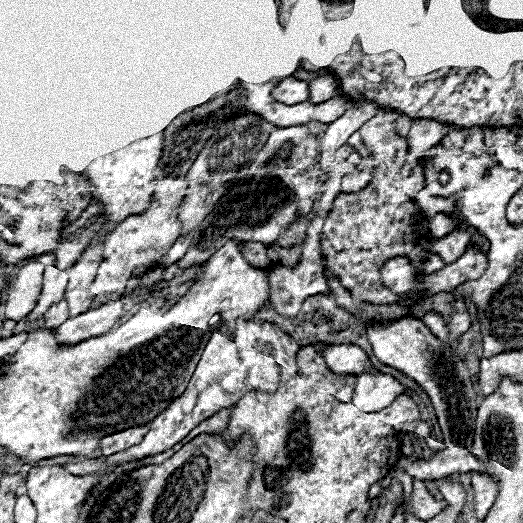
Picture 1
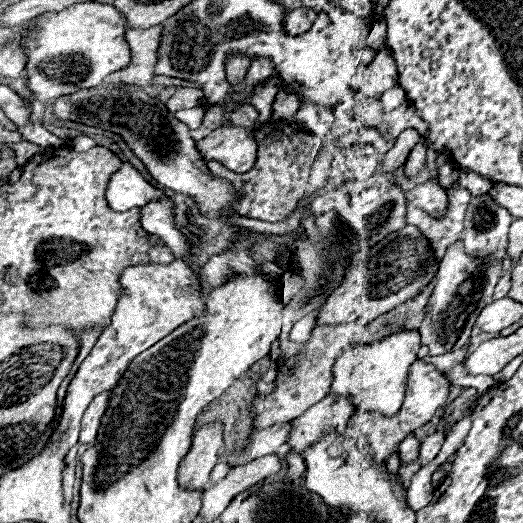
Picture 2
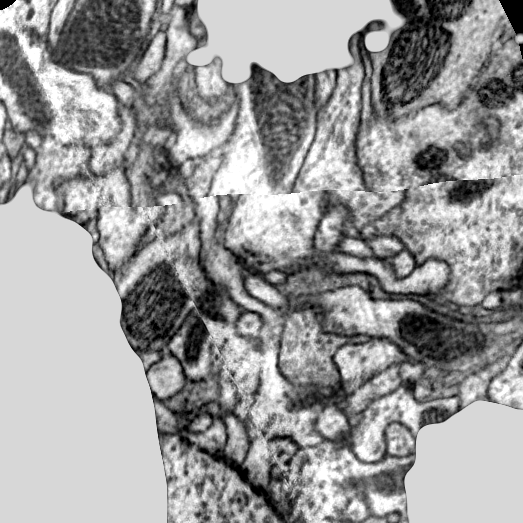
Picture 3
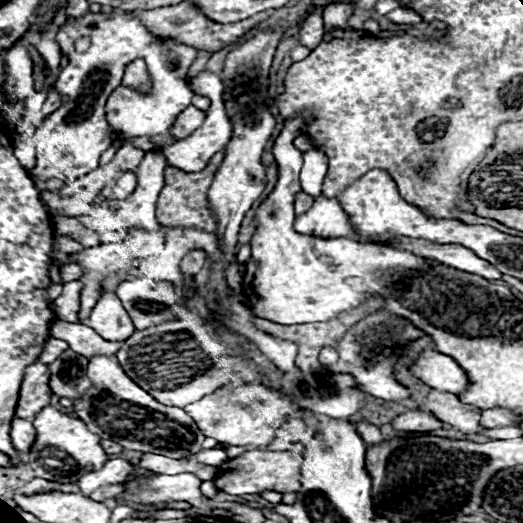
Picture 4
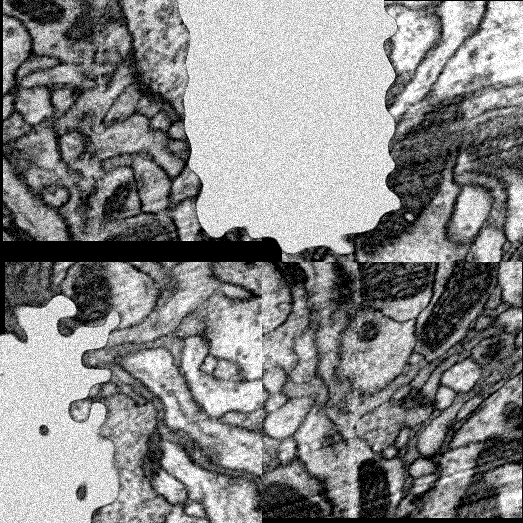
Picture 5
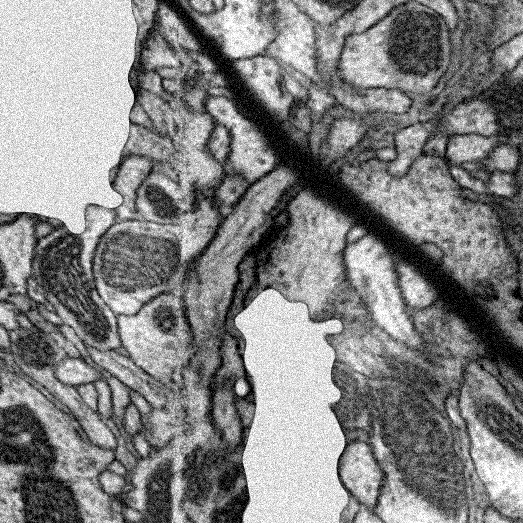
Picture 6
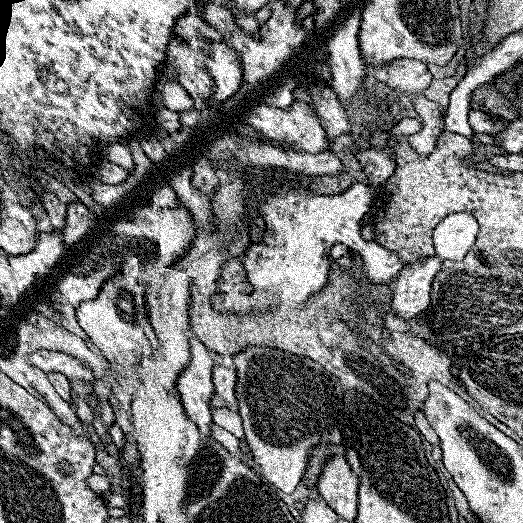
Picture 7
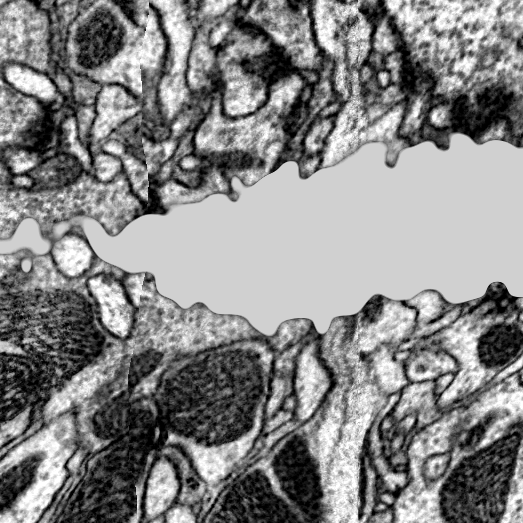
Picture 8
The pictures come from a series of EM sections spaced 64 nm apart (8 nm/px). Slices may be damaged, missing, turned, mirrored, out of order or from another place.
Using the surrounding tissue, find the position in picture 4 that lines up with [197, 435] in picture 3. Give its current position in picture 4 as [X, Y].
[67, 271]

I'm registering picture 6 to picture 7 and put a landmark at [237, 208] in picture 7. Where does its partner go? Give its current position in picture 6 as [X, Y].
[263, 204]

